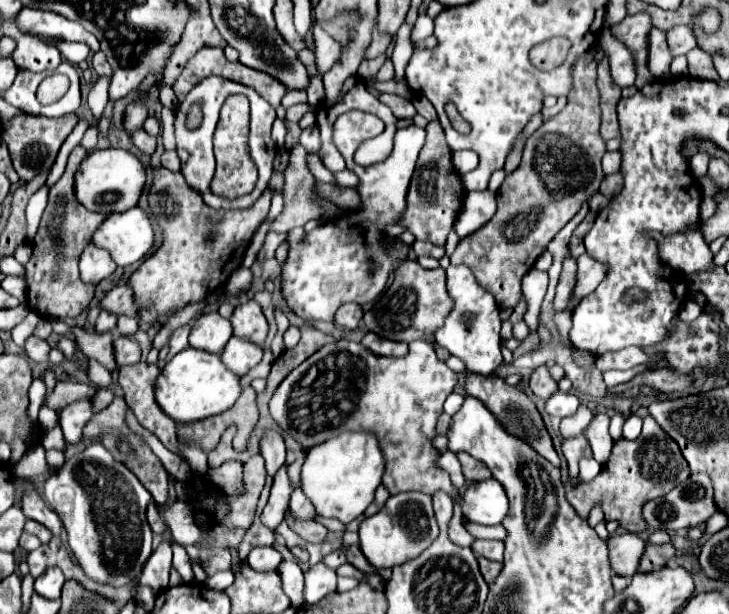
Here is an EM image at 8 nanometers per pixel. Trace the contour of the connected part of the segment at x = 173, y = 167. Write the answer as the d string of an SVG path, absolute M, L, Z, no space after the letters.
M164 151L162 153L162 167L170 169L170 171L180 171L180 159L178 159L176 151Z

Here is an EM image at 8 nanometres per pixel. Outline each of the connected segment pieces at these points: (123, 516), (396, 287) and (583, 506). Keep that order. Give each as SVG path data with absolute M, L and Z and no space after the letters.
M92 443L58 471L48 467L44 447L38 445L24 453L14 473L32 481L44 481L44 499L60 515L68 533L68 545L88 577L112 583L114 587L140 577L152 553L152 529L146 521L146 505L152 495L104 445Z
M402 261L396 269L392 285L378 297L374 307L364 313L364 325L374 331L376 335L390 339L390 341L416 341L416 339L432 339L434 351L440 361L446 361L450 353L444 347L436 347L434 333L444 325L444 315L452 311L452 297L446 291L446 271L438 269L422 269L418 261Z
M648 415L644 417L642 433L636 441L620 439L612 447L612 455L602 467L600 475L590 483L580 483L572 487L566 483L566 497L570 505L576 509L580 517L588 517L594 503L600 503L606 515L606 521L618 521L626 531L648 531L648 523L644 523L642 507L644 503L666 495L672 487L684 483L690 477L690 467L680 453L678 443Z

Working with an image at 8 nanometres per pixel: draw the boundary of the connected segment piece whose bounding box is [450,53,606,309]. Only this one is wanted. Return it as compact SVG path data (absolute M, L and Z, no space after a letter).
M584 53L572 65L572 91L566 107L528 137L520 165L500 185L496 215L480 231L462 239L450 257L452 265L470 267L480 287L492 293L500 307L512 309L518 303L522 277L534 267L554 235L580 211L582 203L598 193L604 179L600 161L606 153L606 141L598 129L596 61Z

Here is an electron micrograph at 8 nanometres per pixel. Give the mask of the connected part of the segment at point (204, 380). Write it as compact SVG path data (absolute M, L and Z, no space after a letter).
M192 347L174 355L166 363L166 367L160 371L154 383L156 403L176 423L194 423L206 417L220 415L236 403L240 393L242 393L240 377L224 367L224 363L220 361L220 355L198 351Z

